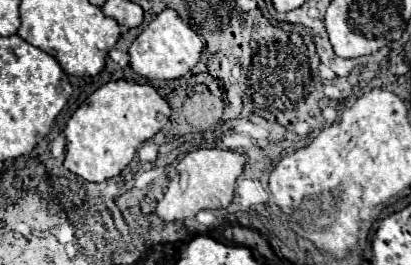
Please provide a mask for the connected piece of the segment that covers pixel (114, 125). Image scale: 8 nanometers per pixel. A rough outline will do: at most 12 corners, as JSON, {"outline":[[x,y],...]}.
{"outline":[[109,81],[65,127],[65,167],[119,175],[171,107],[149,83]]}

